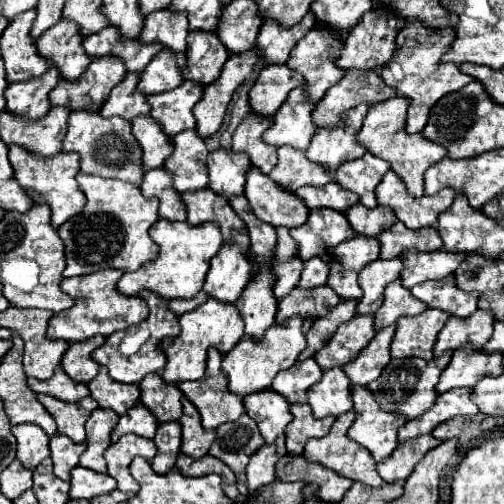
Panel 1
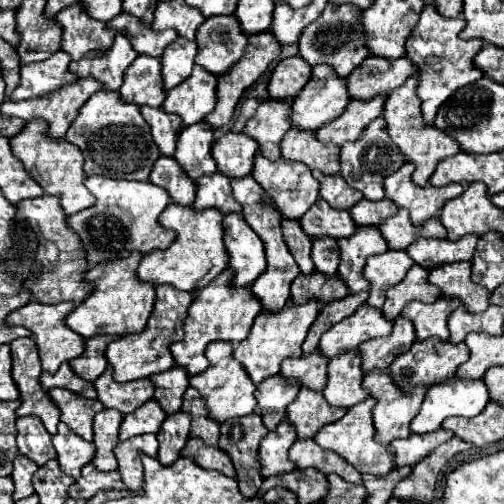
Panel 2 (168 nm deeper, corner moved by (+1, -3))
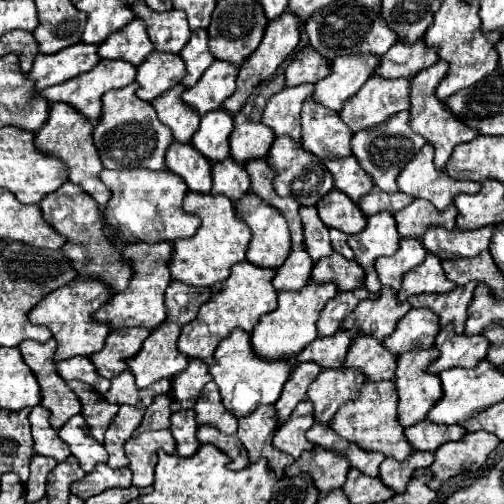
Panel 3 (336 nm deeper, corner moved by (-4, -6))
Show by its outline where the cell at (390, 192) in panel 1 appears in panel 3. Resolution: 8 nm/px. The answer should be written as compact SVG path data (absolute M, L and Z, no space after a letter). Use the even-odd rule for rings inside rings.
M425 144L413 156L413 160L403 168L403 172L397 178L397 186L401 192L413 198L429 200L441 212L453 202L455 194L461 194L461 192L475 194L479 192L481 184L457 182L457 180L451 180L445 172L435 172L431 144Z

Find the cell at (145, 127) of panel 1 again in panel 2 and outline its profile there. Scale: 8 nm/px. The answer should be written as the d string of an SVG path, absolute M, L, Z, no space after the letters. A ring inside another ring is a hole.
M140 107L146 123L152 127L152 137L156 145L160 147L160 153L166 157L174 155L178 133L182 129L182 119L166 113L164 109L150 109L150 107Z

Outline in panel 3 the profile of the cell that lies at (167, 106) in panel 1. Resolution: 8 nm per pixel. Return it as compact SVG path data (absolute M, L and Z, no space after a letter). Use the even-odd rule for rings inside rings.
M215 60L203 72L199 82L181 94L181 100L193 110L197 110L199 116L205 116L211 110L221 108L225 98L229 98L235 92L235 78L237 78L235 64L223 64Z

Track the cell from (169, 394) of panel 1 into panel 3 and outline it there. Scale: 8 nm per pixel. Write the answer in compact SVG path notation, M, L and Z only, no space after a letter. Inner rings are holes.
M189 360L189 366L171 378L171 386L173 386L171 410L177 412L177 410L193 408L199 392L209 380L211 376L209 376L207 364L203 364L201 360Z

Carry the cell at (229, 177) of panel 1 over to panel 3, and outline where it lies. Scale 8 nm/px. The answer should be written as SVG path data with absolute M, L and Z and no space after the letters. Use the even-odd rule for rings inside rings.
M245 122L235 126L233 134L229 136L231 158L241 164L265 158L273 140L275 136L271 136L271 128L263 126L261 122Z

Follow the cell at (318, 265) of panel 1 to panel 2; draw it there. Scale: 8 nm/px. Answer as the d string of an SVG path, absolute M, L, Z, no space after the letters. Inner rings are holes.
M316 237L314 239L312 259L316 263L316 271L326 273L330 277L338 269L338 257L340 257L340 249L338 249L338 243L334 237Z

